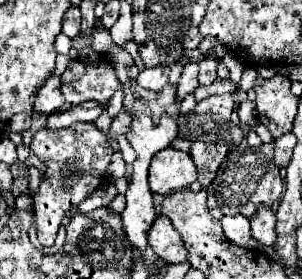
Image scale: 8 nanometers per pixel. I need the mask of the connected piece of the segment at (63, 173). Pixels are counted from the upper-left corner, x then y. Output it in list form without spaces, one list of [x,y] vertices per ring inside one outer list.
[[[74,123],[72,127],[62,131],[40,129],[34,135],[30,149],[48,167],[46,177],[40,183],[40,191],[34,195],[34,215],[40,245],[52,247],[62,217],[66,217],[76,205],[80,205],[88,195],[92,195],[102,185],[106,169],[110,165],[112,149],[104,133],[96,129],[92,123]]]

